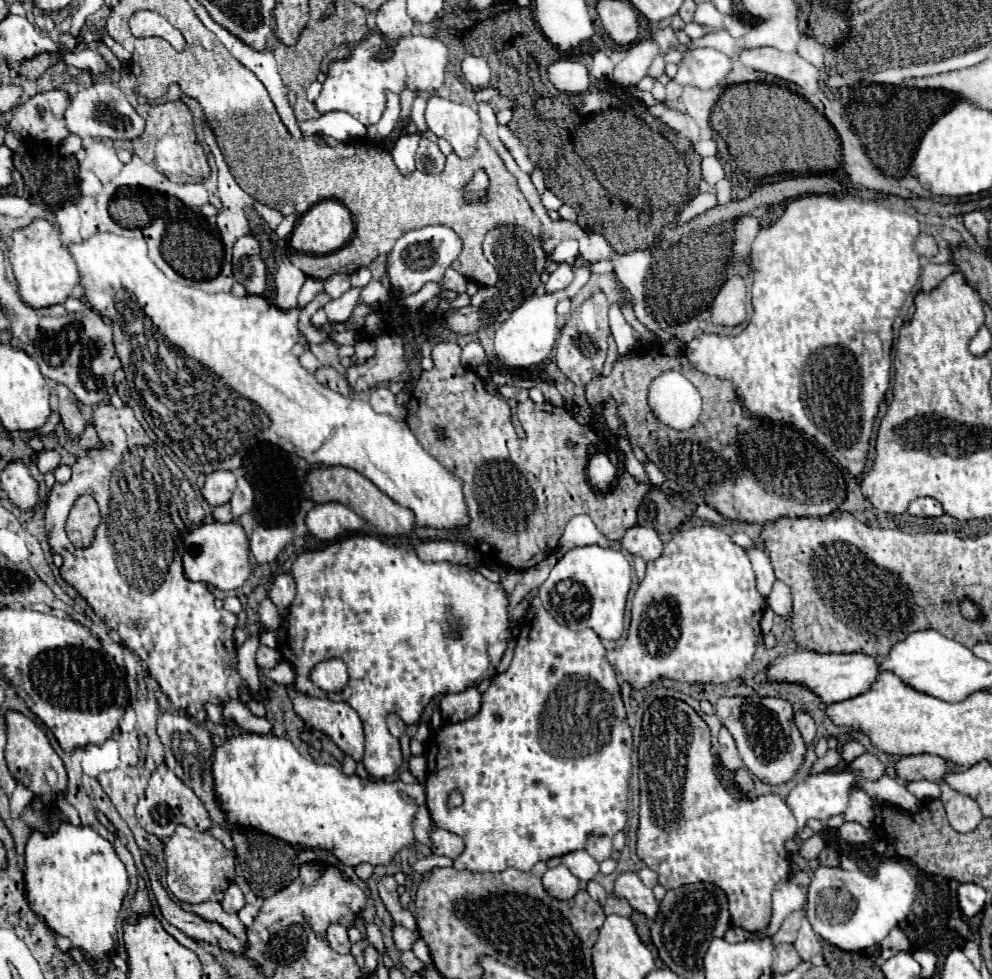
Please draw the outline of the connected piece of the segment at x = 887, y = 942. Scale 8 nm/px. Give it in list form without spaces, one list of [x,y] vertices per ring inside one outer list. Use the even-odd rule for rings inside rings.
[[[894,928],[882,942],[880,948],[896,948],[896,950],[910,950],[910,942],[900,928]]]

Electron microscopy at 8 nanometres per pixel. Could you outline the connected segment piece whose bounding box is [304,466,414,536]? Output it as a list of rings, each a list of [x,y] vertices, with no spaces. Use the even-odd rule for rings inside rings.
[[[320,466],[320,468],[312,468],[308,472],[308,476],[306,476],[304,492],[316,504],[340,502],[340,504],[352,508],[358,516],[362,516],[368,524],[372,524],[378,534],[402,536],[402,534],[410,534],[412,528],[414,528],[414,514],[412,514],[412,510],[408,510],[404,506],[398,506],[384,492],[380,492],[368,478],[364,478],[362,474],[358,474],[352,468],[344,468],[344,466]]]

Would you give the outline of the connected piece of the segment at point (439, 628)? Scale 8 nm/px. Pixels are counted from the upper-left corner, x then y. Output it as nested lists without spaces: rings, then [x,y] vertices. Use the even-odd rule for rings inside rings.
[[[358,534],[358,536],[350,536],[338,544],[330,544],[328,548],[324,548],[322,552],[318,554],[300,554],[294,564],[292,564],[292,570],[290,570],[294,582],[296,582],[296,598],[284,618],[284,622],[280,624],[278,628],[278,646],[276,650],[282,654],[282,658],[294,666],[296,670],[296,690],[300,692],[306,692],[310,696],[318,696],[318,698],[330,698],[330,700],[336,700],[336,702],[346,702],[350,704],[362,724],[364,724],[364,736],[366,736],[366,754],[364,754],[364,766],[368,770],[368,774],[374,778],[374,780],[384,780],[384,778],[390,778],[396,774],[396,740],[392,738],[392,734],[388,732],[388,726],[386,726],[386,716],[388,714],[398,714],[406,724],[416,724],[418,718],[422,716],[426,704],[438,696],[438,694],[450,694],[450,692],[462,692],[470,686],[478,686],[484,678],[490,678],[494,676],[496,672],[496,666],[508,646],[508,636],[510,636],[510,630],[508,630],[508,596],[502,592],[502,588],[490,580],[486,580],[482,574],[470,570],[470,568],[464,568],[464,566],[454,566],[454,564],[448,564],[448,562],[422,562],[416,552],[412,550],[404,550],[404,548],[396,548],[396,546],[388,546],[388,544],[380,544],[378,538],[374,536],[366,536],[366,534]],[[332,658],[338,658],[346,664],[348,668],[348,684],[344,690],[340,692],[334,692],[334,694],[326,694],[324,690],[316,688],[314,682],[310,680],[310,672],[314,670],[314,666],[318,662],[324,662],[324,660],[332,660]]]

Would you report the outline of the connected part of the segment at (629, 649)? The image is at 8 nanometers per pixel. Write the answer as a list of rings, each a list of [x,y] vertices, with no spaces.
[[[696,526],[678,530],[664,544],[658,560],[650,562],[632,600],[632,624],[622,648],[608,652],[610,664],[620,678],[634,690],[644,690],[658,680],[680,680],[700,684],[724,684],[738,678],[752,660],[758,638],[760,618],[766,600],[756,592],[756,578],[744,548],[730,542],[728,534],[716,526]]]

